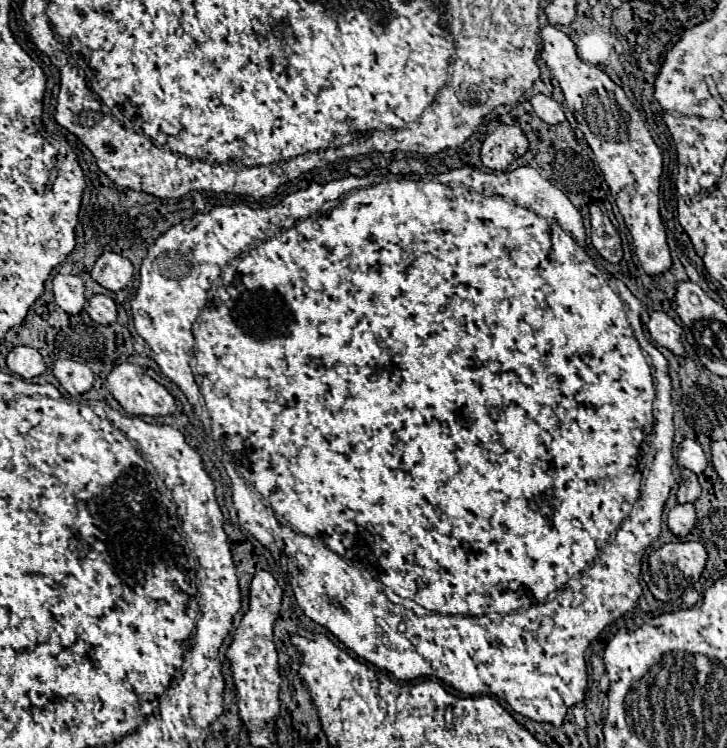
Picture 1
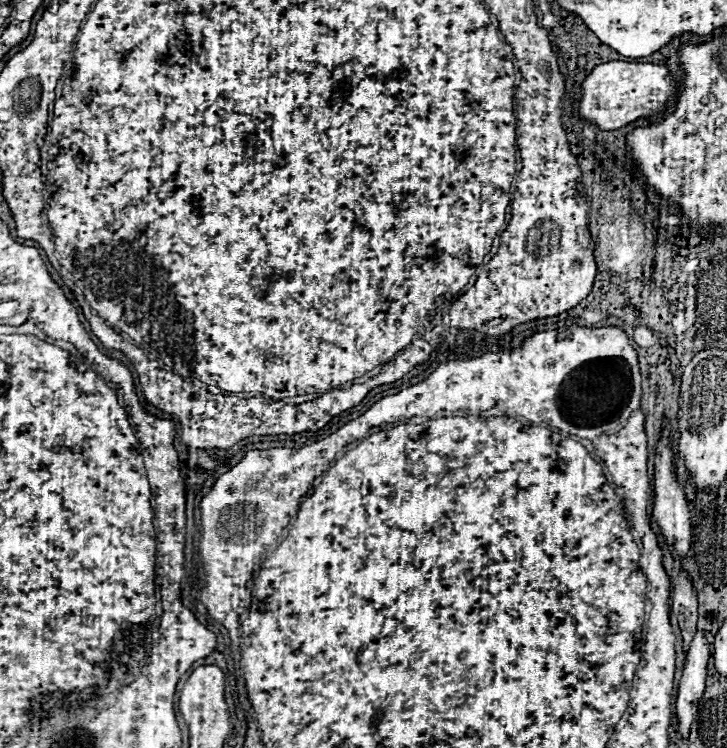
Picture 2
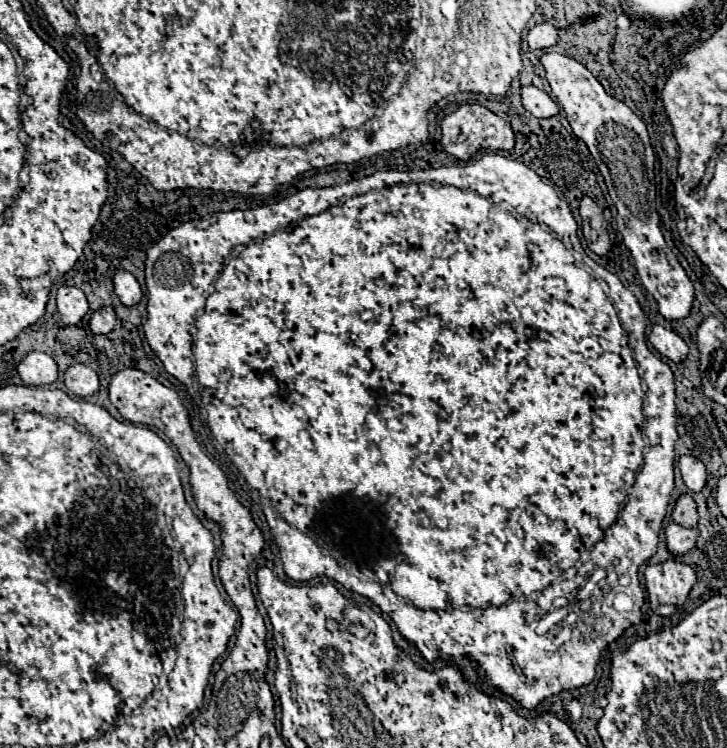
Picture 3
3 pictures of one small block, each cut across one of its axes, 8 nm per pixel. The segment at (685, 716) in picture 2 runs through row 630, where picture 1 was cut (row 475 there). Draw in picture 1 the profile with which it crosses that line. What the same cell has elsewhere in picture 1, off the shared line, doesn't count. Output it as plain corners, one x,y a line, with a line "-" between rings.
688,438
678,448
678,464
682,468
692,470
696,476
700,476
708,466
702,446
698,442
694,442
694,440
688,440

